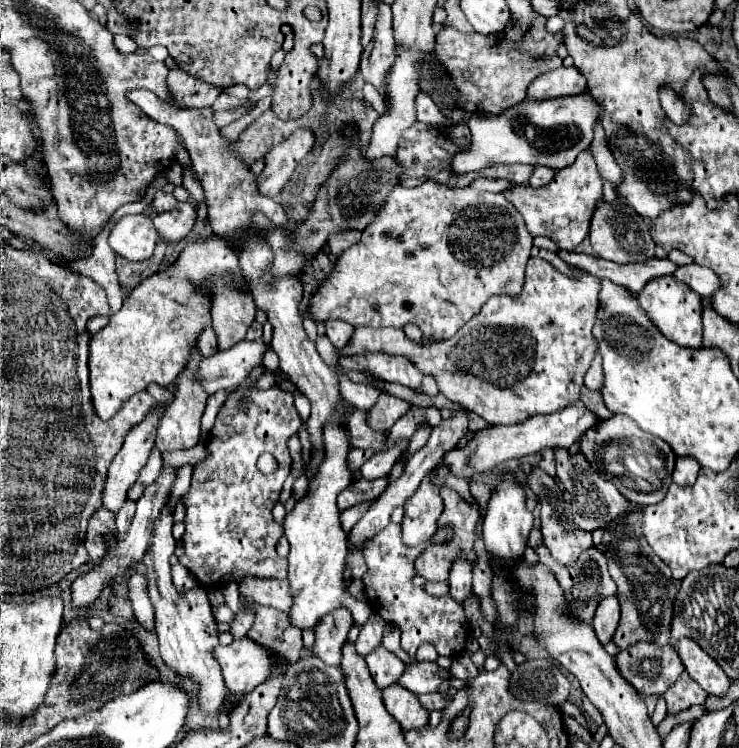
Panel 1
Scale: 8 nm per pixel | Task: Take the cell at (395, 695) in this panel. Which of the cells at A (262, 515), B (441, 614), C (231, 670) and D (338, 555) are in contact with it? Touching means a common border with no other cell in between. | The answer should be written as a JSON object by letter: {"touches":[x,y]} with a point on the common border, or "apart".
{"A":"apart","B":"apart","C":"apart","D":"apart"}

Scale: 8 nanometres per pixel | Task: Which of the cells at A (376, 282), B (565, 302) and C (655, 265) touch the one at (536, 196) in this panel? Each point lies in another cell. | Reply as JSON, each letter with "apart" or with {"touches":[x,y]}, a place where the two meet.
{"A":{"touches":[519,214]},"B":"apart","C":{"touches":[566,250]}}

